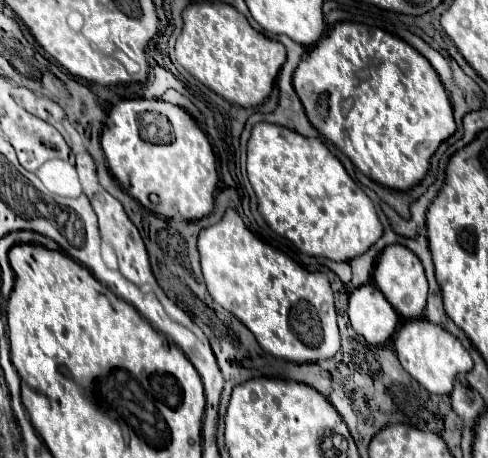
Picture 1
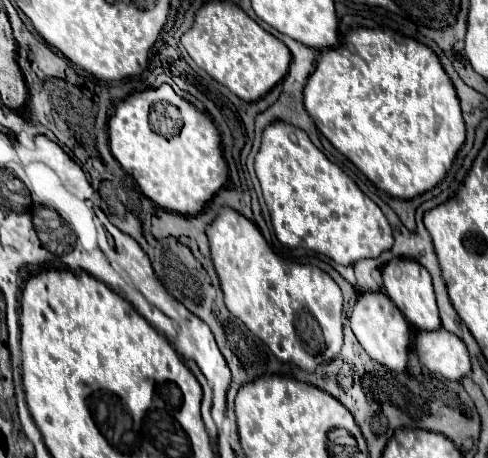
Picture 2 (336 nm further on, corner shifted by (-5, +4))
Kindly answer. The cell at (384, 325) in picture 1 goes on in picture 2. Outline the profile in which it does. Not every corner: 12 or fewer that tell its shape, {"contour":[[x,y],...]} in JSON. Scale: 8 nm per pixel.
{"contour":[[362,293],[352,331],[376,363],[404,373],[410,325],[384,293]]}

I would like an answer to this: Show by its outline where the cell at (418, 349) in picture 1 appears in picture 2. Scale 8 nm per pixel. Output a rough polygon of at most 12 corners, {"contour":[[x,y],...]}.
{"contour":[[446,329],[420,331],[422,365],[450,381],[470,375],[468,349]]}

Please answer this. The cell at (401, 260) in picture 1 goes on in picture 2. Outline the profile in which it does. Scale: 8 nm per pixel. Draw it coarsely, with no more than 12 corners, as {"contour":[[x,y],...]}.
{"contour":[[392,259],[384,291],[422,331],[440,327],[432,279],[418,261]]}

